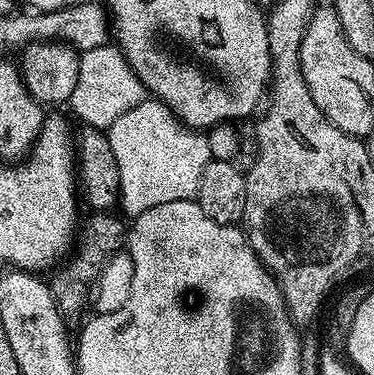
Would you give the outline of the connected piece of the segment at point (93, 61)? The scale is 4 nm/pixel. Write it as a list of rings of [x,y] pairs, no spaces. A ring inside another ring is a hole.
[[[108,43],[101,47],[93,47],[93,51],[79,53],[80,77],[73,89],[69,108],[84,122],[84,126],[92,129],[107,130],[117,119],[117,115],[125,115],[137,107],[147,96],[148,91],[141,83],[141,79],[129,67],[125,55],[114,43]]]

